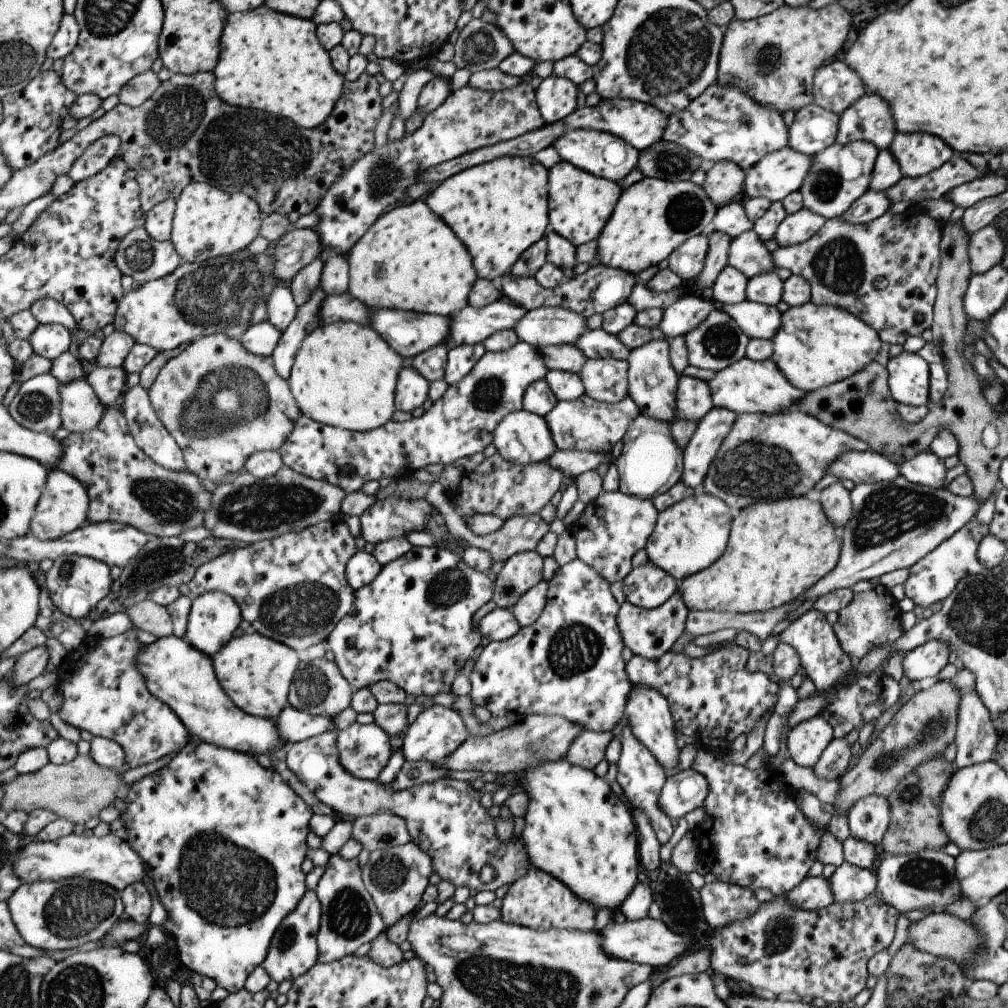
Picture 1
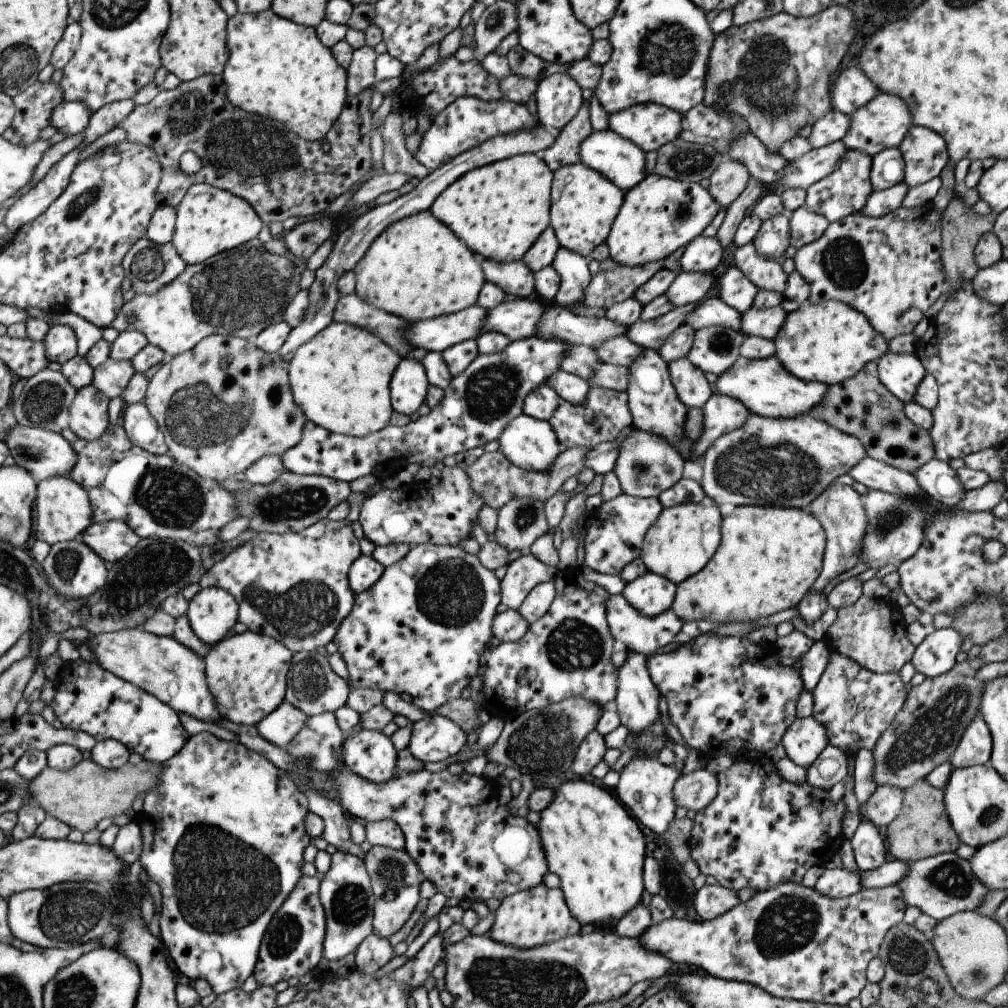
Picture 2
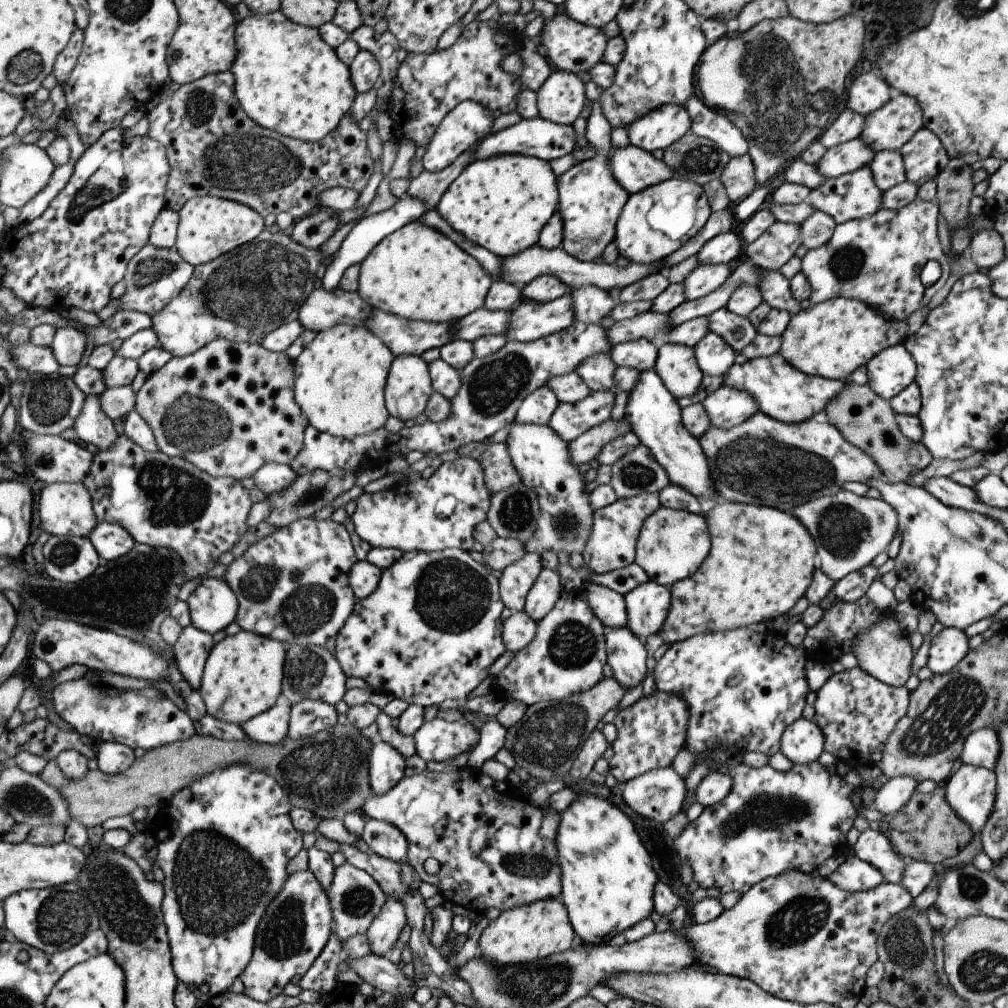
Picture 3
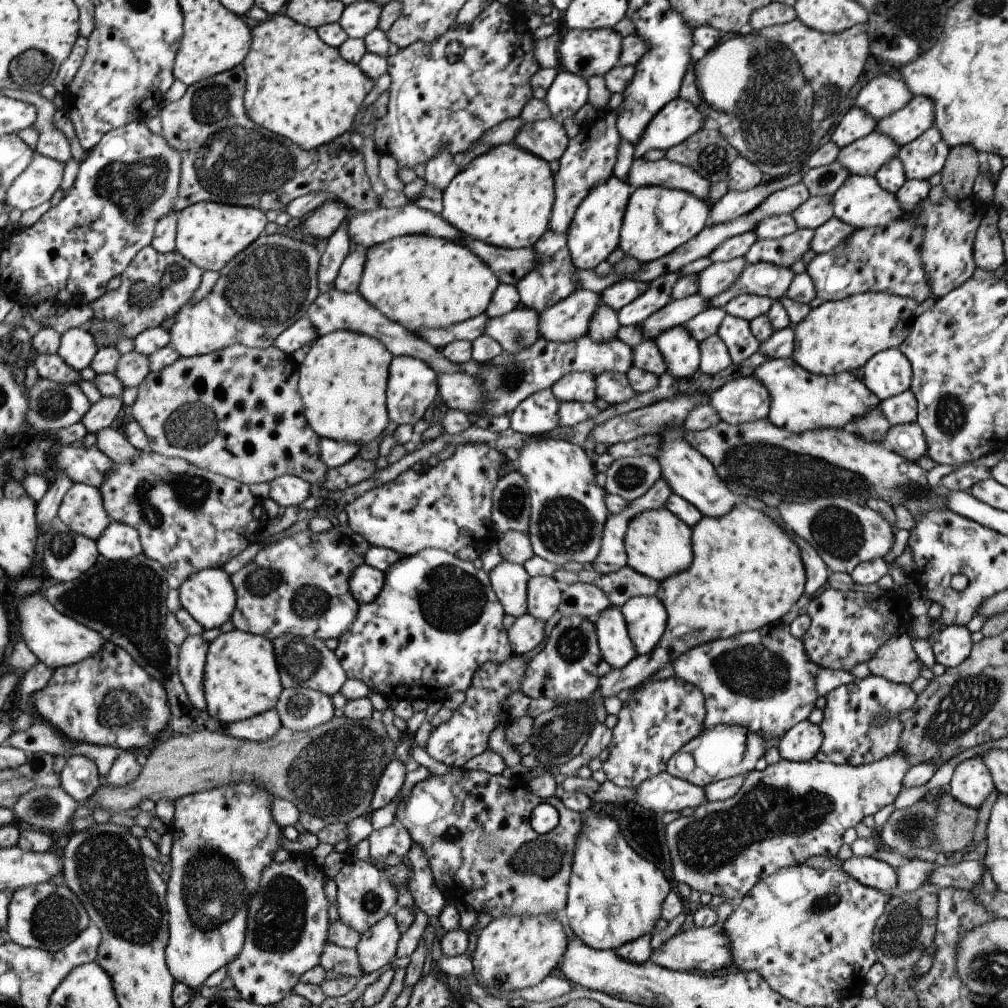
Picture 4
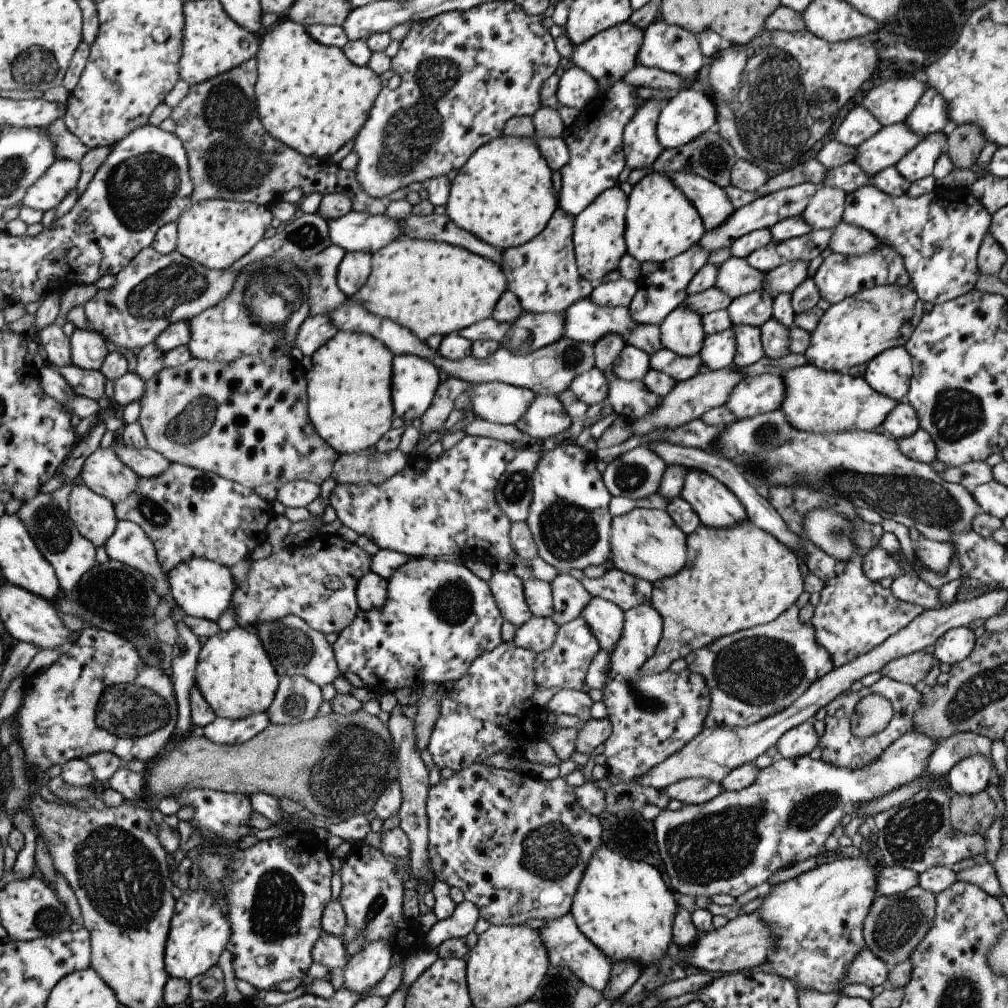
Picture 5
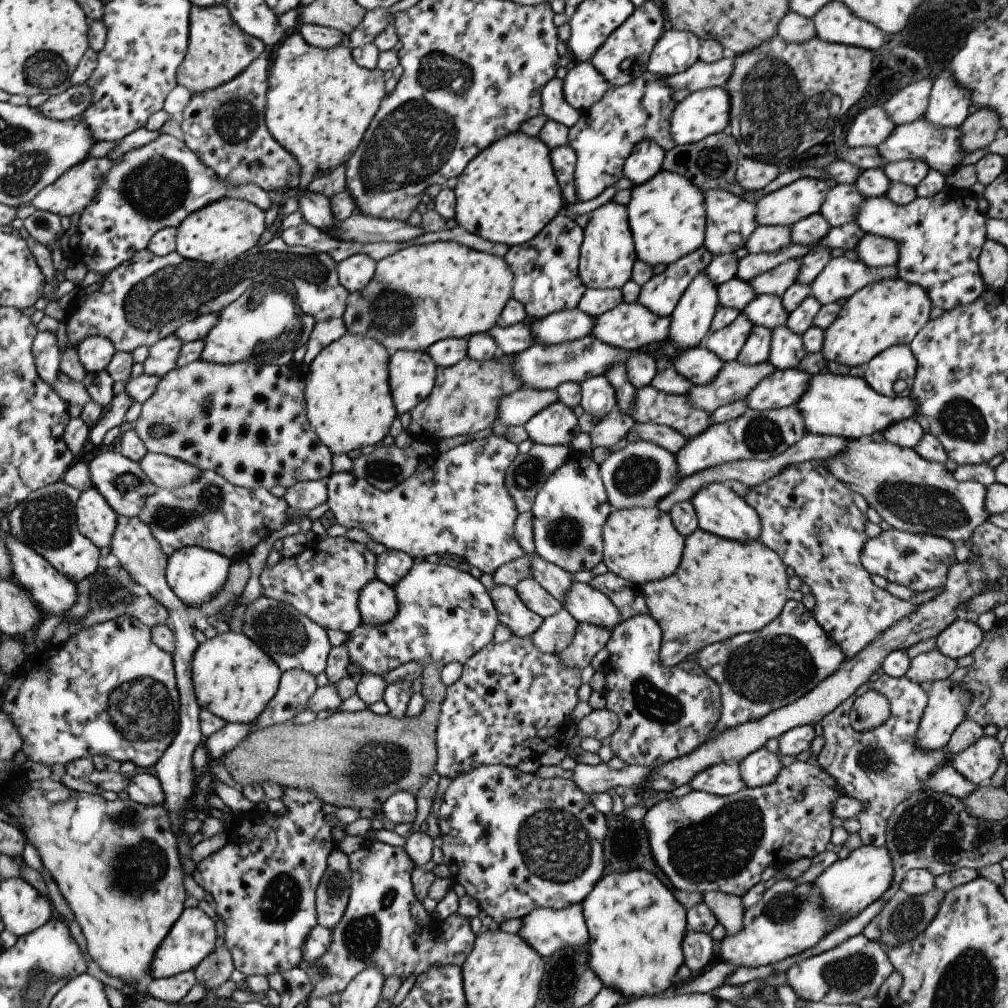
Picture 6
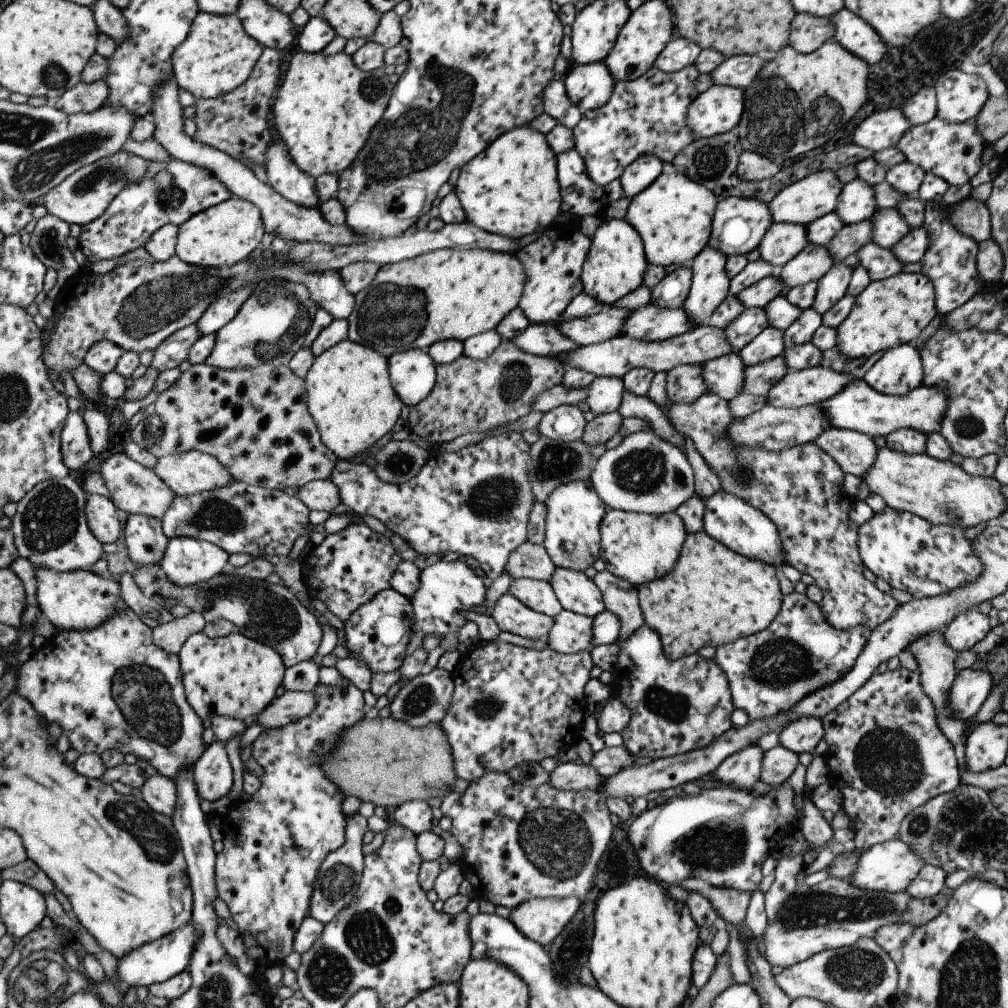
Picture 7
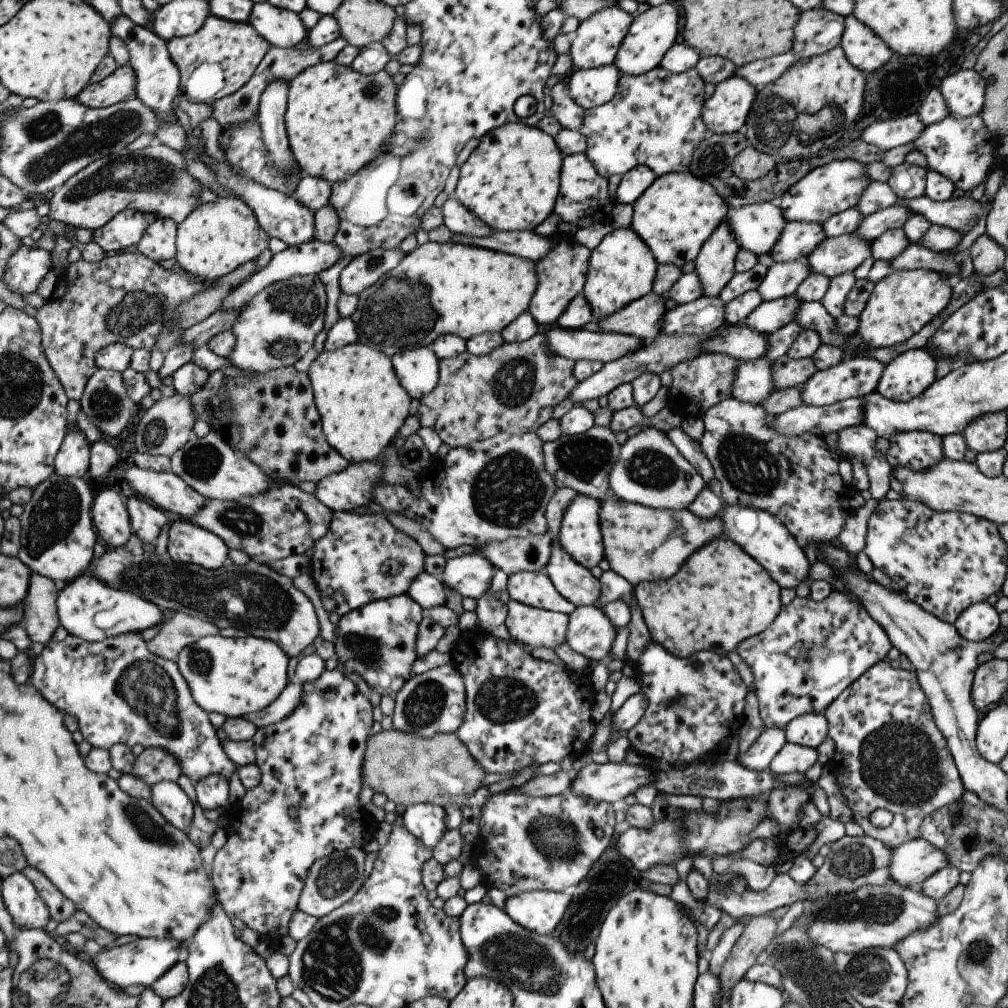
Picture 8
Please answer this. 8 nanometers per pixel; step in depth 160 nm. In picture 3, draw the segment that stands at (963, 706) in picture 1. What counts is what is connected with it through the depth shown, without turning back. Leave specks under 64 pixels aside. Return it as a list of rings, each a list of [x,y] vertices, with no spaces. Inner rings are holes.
[[[979,728],[965,738],[958,759],[961,764],[993,771],[997,756],[999,756],[997,734],[993,728]]]

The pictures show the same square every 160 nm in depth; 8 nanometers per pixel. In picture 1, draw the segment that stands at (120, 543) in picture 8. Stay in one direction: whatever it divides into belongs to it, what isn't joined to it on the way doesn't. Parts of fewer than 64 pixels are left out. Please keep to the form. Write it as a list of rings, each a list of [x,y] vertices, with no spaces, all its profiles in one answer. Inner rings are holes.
[[[55,469],[47,475],[38,506],[35,507],[31,533],[40,541],[53,540],[69,535],[71,531],[87,522],[88,496],[84,486],[70,473]]]

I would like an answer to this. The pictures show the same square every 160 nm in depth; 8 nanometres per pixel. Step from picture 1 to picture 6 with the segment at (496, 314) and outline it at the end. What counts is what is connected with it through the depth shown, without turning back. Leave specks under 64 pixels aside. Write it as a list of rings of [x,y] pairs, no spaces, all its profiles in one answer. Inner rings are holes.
[[[621,301],[611,310],[594,318],[591,336],[611,346],[621,347],[628,351],[637,351],[653,343],[662,343],[667,340],[669,323],[670,318],[668,316],[656,315],[653,311],[647,310],[645,305],[639,304],[637,301],[629,304]]]

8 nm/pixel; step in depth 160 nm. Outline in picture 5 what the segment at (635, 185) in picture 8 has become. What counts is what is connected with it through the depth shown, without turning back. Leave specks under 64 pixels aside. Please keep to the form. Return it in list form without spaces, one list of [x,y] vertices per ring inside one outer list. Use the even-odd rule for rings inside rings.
[[[645,99],[636,108],[622,132],[624,165],[629,170],[643,168],[649,171],[659,153],[664,149],[656,137],[656,120],[664,101]]]

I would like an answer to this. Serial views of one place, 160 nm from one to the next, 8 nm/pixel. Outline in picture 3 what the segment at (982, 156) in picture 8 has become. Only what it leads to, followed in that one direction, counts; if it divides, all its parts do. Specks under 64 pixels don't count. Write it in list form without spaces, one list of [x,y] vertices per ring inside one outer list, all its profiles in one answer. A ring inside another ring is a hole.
[[[855,138],[827,148],[815,162],[815,168],[823,178],[839,177],[861,166],[868,166],[873,154],[871,148],[867,148],[859,138]]]

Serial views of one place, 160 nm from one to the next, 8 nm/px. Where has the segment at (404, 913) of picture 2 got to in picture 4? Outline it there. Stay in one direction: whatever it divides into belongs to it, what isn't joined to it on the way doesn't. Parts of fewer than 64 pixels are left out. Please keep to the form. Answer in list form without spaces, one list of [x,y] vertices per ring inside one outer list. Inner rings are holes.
[[[392,914],[372,924],[355,945],[358,965],[362,974],[371,974],[394,959],[399,930]]]

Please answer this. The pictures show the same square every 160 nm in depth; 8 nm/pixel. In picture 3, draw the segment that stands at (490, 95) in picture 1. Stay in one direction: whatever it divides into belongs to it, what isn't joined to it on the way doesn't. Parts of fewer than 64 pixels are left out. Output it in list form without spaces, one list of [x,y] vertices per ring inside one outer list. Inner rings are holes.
[[[463,100],[451,108],[450,112],[441,120],[435,133],[425,146],[425,154],[421,157],[421,164],[428,172],[441,171],[450,166],[461,152],[467,152],[479,140],[491,131],[493,112],[473,100]]]

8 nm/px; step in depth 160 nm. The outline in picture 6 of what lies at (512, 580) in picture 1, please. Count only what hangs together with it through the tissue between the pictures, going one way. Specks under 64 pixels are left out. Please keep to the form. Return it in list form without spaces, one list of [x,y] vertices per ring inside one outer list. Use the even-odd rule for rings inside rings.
[[[495,585],[489,594],[498,623],[506,626],[513,636],[530,637],[539,628],[542,618],[532,613],[512,588]]]

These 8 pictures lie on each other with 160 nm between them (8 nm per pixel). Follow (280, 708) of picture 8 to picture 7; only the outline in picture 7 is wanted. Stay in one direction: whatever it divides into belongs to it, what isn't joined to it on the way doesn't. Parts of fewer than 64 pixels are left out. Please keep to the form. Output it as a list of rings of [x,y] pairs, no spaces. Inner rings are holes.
[[[285,691],[258,714],[255,722],[263,729],[276,729],[307,716],[315,705],[311,691]]]

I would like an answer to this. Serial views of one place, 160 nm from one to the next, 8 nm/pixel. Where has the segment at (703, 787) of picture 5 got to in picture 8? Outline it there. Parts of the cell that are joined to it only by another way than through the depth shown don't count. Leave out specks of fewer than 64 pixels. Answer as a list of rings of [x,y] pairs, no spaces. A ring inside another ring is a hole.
[[[764,727],[748,750],[742,756],[737,756],[737,762],[749,770],[768,770],[771,759],[779,752],[785,742],[784,729]]]

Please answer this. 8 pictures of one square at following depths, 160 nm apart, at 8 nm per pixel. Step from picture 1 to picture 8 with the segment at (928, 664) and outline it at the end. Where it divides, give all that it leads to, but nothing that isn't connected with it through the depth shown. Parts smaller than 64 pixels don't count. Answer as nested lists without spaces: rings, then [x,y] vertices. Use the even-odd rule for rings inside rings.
[[[983,601],[970,604],[957,616],[953,626],[961,638],[979,642],[997,631],[1000,623],[993,605]]]

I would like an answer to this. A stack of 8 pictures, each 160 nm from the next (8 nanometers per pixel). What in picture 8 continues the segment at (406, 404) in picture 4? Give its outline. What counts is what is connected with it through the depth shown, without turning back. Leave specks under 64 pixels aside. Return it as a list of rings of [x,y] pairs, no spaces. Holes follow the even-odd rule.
[[[429,346],[397,351],[390,356],[393,372],[410,398],[420,399],[438,381],[438,358]]]

